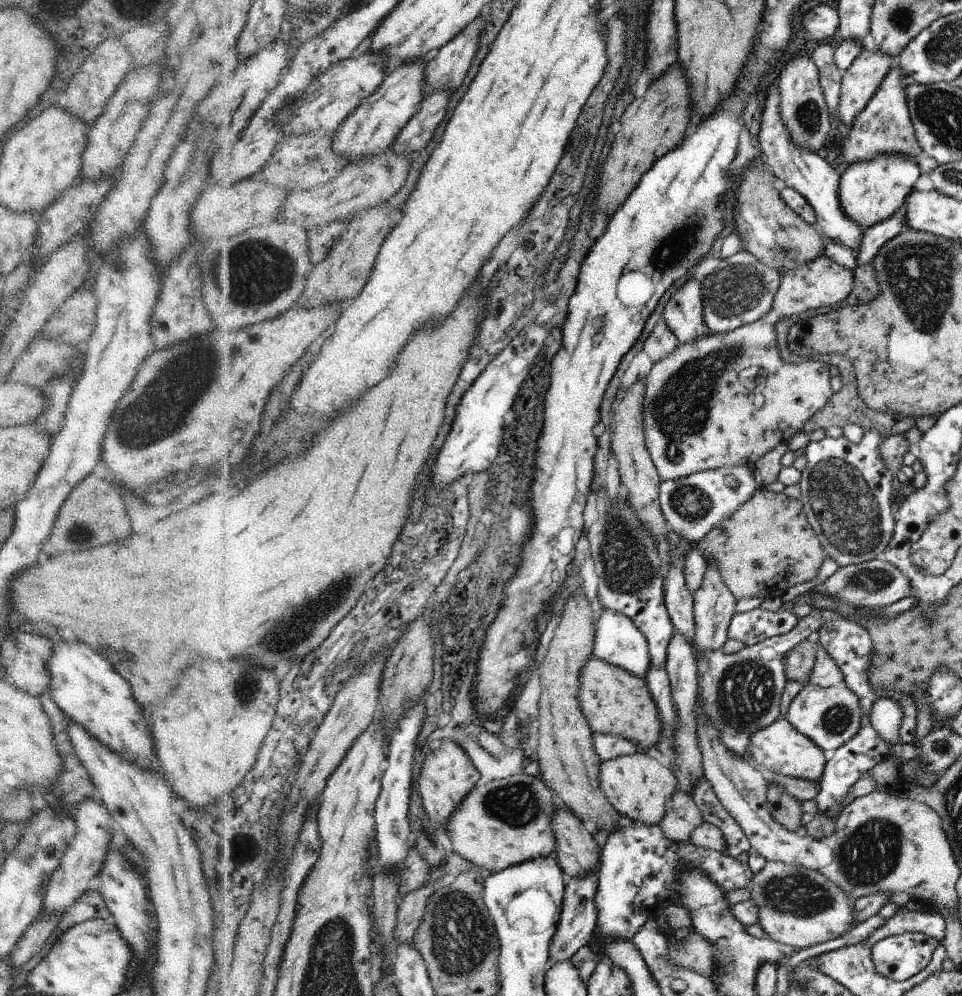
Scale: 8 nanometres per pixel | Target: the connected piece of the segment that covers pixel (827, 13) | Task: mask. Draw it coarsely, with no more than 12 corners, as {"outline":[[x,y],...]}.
{"outline":[[818,4],[802,22],[822,42],[839,29],[839,11]]}

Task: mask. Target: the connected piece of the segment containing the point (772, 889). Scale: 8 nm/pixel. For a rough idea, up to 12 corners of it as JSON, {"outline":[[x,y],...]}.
{"outline":[[767,862],[750,900],[794,948],[854,926],[853,900],[814,869]]}

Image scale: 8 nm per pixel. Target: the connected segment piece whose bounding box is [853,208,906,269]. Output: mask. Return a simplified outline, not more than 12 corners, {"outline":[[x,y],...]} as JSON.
{"outline":[[901,208],[865,230],[853,251],[856,266],[871,264],[882,246],[906,227]]}

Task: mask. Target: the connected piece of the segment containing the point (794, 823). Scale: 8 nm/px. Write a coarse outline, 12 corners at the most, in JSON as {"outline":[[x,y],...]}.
{"outline":[[767,786],[772,817],[785,830],[798,831],[802,810],[780,786]]}

